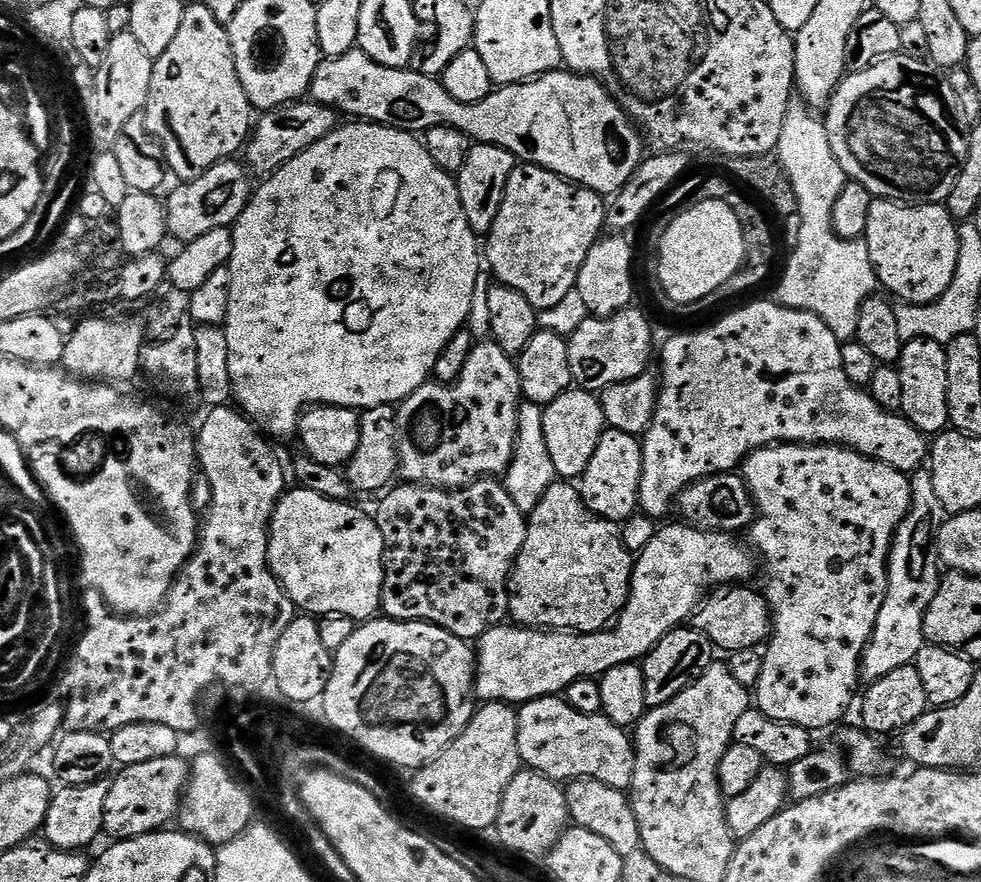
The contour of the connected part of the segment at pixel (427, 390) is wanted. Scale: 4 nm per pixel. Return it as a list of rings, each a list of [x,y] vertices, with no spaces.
[[[484,338],[473,347],[462,374],[453,384],[429,382],[410,394],[398,406],[396,430],[400,449],[401,481],[428,484],[432,488],[464,488],[476,480],[496,478],[512,465],[518,434],[518,414],[522,397],[517,361],[504,353],[491,338]]]

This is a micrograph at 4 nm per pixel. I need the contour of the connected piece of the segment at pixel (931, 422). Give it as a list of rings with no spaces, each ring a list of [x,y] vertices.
[[[930,338],[907,341],[900,355],[902,406],[900,412],[919,432],[932,438],[949,427],[946,406],[946,347]]]

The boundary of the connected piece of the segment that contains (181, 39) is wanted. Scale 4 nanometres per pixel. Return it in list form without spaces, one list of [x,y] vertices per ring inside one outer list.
[[[189,3],[185,7],[178,34],[174,34],[170,46],[166,46],[166,54],[155,57],[148,106],[143,117],[149,134],[164,147],[171,175],[180,176],[176,178],[184,182],[196,180],[215,164],[233,159],[236,151],[245,147],[254,127],[254,109],[238,78],[227,27],[210,14],[207,3]]]

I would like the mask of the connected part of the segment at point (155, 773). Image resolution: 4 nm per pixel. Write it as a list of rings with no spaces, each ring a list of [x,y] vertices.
[[[177,754],[170,758],[153,758],[139,766],[120,768],[111,777],[102,822],[104,832],[112,835],[113,841],[159,832],[167,829],[171,820],[173,823],[177,819],[190,777],[189,761],[184,761],[182,757],[183,755]]]

